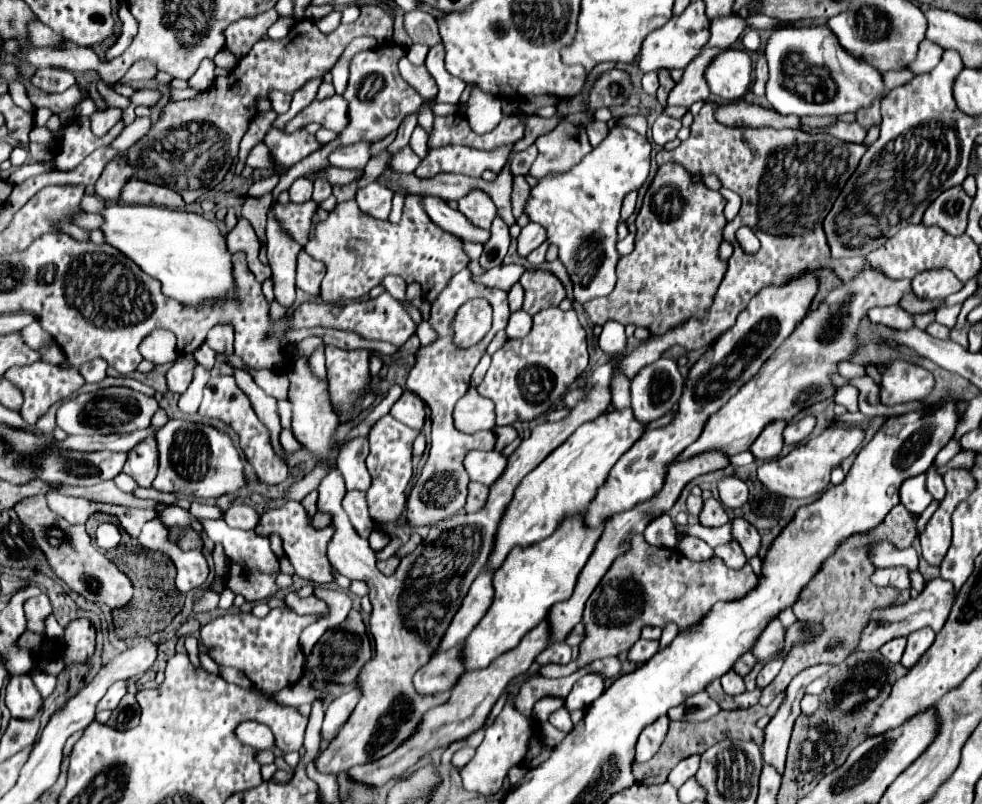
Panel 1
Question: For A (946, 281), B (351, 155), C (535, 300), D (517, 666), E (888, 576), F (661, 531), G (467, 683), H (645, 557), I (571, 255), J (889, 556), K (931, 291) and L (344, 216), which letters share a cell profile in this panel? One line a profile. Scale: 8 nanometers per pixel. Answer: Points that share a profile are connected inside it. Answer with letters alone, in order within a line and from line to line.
A K
B
C
D G
E
F
H
I
J
L

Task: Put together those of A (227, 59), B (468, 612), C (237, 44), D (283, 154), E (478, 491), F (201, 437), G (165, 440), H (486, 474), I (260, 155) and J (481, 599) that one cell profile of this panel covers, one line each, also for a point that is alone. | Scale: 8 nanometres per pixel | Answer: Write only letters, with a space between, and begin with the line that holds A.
A
B J
C
D
E
F G
H
I

